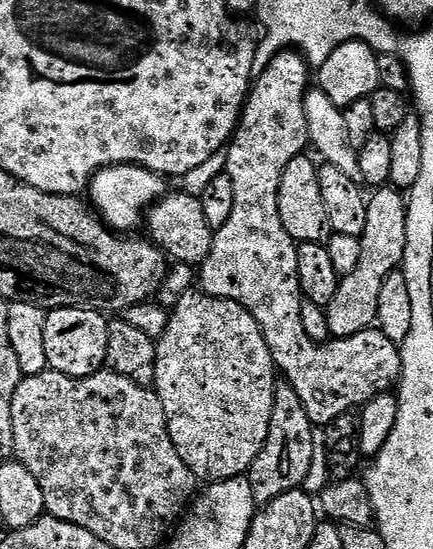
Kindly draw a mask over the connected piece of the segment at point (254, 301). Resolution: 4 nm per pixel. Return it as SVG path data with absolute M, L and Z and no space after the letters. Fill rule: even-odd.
M295 50L275 53L269 66L254 77L251 93L247 95L247 104L239 115L235 135L225 149L225 174L233 178L233 211L225 221L225 226L214 229L215 237L209 258L205 258L198 269L198 287L209 296L232 300L245 306L245 310L257 318L257 326L261 326L261 334L269 346L269 354L273 354L278 373L286 383L293 386L293 390L297 390L297 398L301 398L305 414L309 414L309 422L325 426L341 414L362 409L375 396L390 393L398 385L399 376L403 373L403 354L400 345L385 338L385 334L375 326L349 338L326 340L324 344L313 342L313 338L305 334L305 326L301 326L301 306L305 301L297 274L299 244L287 233L281 222L281 210L277 210L277 194L285 166L289 166L293 158L304 155L311 142L309 122L305 122L305 98L312 84L312 69Z

